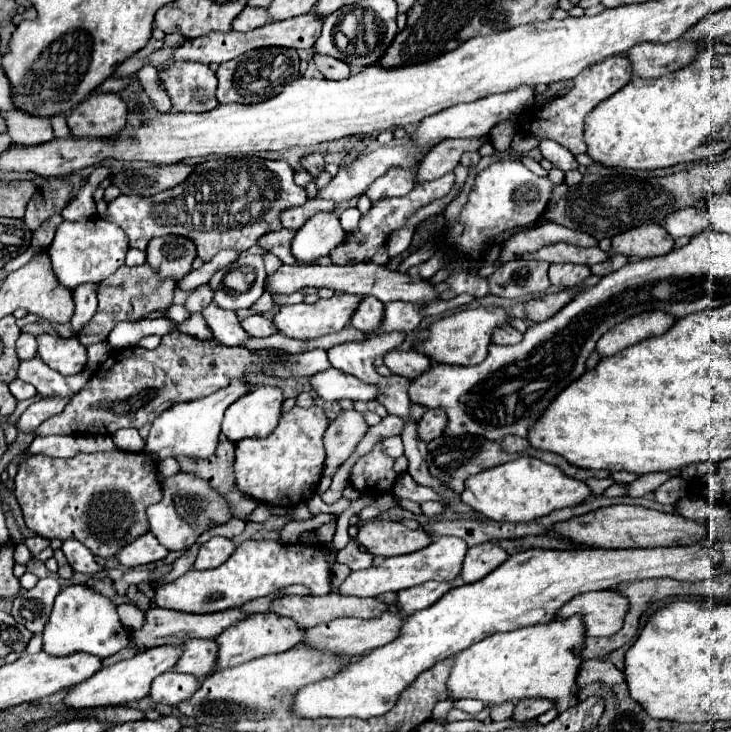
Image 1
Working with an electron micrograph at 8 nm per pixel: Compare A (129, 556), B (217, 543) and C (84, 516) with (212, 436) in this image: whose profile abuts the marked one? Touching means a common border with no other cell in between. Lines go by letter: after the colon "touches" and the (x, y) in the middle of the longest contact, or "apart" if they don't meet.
A: apart
B: apart
C: touches (151, 455)

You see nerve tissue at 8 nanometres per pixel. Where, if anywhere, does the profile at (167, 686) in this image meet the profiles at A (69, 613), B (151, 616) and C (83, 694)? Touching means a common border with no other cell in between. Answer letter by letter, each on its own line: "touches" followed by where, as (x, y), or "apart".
A: apart
B: apart
C: touches (156, 677)

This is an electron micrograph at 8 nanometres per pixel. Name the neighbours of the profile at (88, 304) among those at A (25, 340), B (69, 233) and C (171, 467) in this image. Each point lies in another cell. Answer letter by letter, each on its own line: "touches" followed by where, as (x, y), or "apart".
A: apart
B: touches (86, 282)
C: apart

